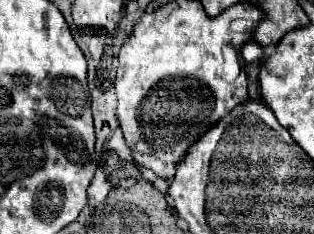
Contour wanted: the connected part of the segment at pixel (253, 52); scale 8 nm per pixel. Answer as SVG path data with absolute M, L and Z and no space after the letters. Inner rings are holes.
M246 40L244 46L242 46L242 50L240 50L240 54L242 54L242 58L246 62L254 62L254 60L262 58L262 48L254 40Z

